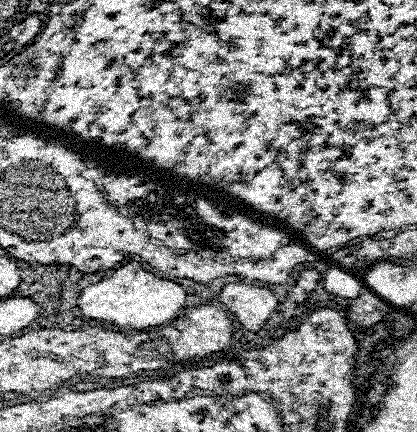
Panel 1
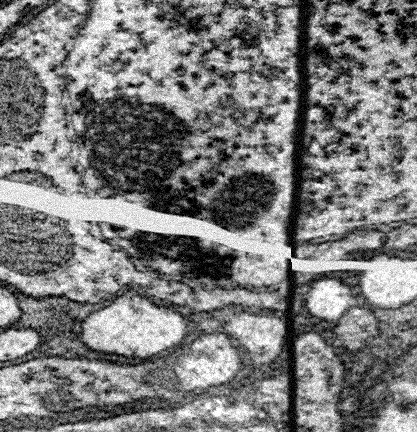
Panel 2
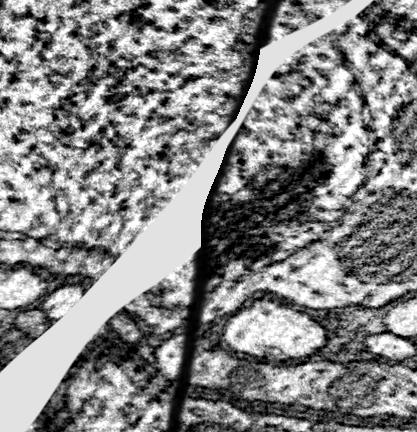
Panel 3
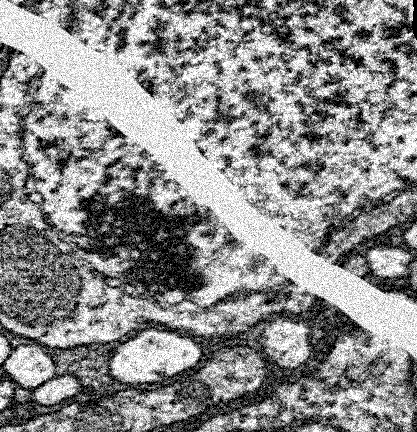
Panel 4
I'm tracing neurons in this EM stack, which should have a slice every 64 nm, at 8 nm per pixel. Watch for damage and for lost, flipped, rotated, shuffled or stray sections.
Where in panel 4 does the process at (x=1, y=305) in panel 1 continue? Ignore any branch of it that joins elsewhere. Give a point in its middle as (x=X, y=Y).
(x=56, y=390)

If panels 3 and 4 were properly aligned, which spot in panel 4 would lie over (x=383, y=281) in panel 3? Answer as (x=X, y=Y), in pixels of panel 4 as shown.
(x=43, y=318)

